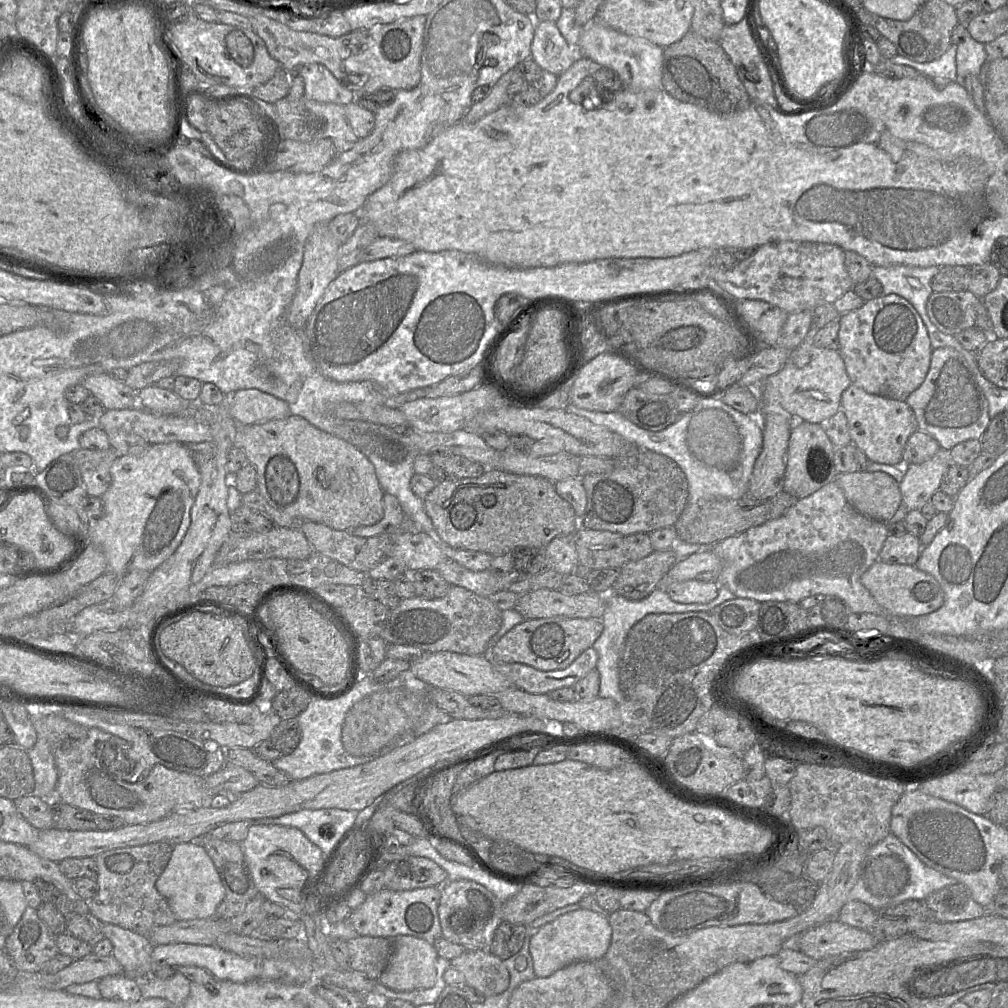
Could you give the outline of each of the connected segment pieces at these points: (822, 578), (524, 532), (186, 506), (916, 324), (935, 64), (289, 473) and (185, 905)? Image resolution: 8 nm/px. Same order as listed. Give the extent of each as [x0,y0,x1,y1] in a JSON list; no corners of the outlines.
[[710,481,911,619],[423,468,580,556],[90,442,201,577],[838,294,933,401],[889,43,957,86],[234,414,384,531],[156,842,226,921]]

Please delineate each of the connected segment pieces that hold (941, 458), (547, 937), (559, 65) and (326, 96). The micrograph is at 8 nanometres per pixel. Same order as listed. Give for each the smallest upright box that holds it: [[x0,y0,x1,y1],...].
[[899,448,952,510],[530,908,612,977],[531,21,577,76],[301,64,356,106]]

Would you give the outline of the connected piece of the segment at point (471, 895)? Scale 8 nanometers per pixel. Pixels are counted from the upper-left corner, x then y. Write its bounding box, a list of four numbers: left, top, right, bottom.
[438,879,503,950]

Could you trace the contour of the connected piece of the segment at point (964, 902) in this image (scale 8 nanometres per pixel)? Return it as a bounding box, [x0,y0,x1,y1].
[924,883,986,922]

